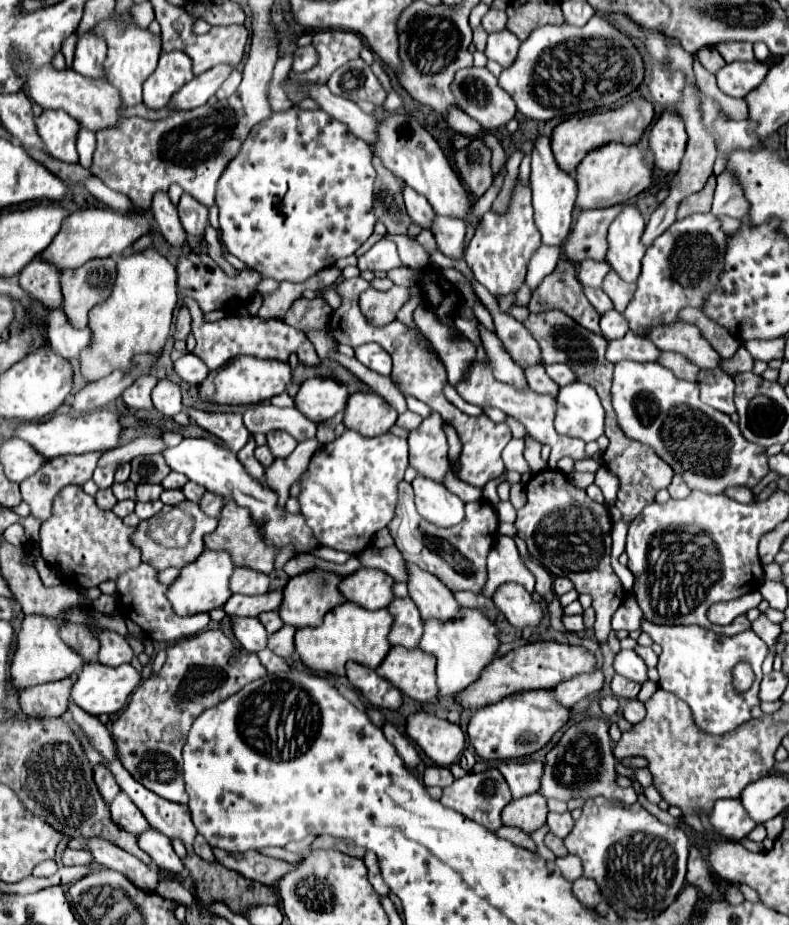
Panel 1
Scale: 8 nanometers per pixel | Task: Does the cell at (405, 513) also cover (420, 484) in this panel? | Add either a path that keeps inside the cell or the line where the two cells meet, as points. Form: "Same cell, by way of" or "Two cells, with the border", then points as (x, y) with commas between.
Two cells, with the border (412, 482), (414, 502), (416, 503), (419, 515), (437, 527), (451, 528), (458, 525), (465, 518), (466, 504)

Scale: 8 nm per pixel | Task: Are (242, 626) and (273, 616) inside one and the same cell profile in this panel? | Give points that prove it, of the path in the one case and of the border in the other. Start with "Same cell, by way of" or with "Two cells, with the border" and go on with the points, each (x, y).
Two cells, with the border (257, 618), (265, 626), (265, 629), (268, 631), (268, 634)

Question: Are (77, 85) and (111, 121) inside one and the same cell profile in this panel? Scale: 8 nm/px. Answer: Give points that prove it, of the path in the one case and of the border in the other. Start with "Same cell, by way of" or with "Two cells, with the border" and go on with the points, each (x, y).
Same cell, by way of (100, 98)

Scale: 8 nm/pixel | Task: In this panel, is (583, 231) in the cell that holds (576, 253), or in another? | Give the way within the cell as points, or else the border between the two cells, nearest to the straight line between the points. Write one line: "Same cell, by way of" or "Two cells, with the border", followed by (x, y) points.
Same cell, by way of (577, 242)

